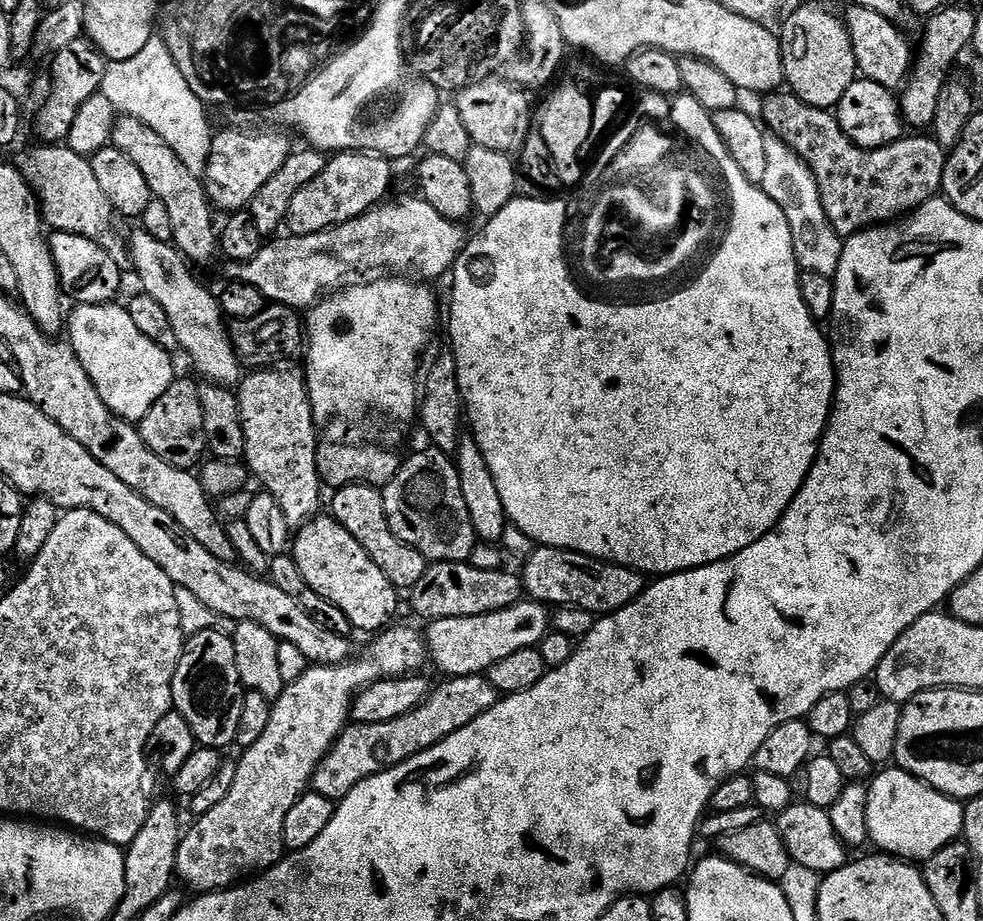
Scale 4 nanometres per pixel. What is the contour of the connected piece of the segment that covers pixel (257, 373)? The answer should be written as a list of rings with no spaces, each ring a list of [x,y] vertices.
[[[252,370],[238,386],[240,421],[244,431],[243,463],[282,506],[289,525],[304,526],[321,511],[322,481],[316,468],[316,420],[308,397],[308,382],[296,370]]]

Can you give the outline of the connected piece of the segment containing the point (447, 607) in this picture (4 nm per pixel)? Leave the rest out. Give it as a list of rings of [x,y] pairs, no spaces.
[[[436,562],[412,588],[412,608],[424,622],[442,618],[474,618],[506,610],[525,599],[524,581],[500,568],[480,569],[471,562]]]

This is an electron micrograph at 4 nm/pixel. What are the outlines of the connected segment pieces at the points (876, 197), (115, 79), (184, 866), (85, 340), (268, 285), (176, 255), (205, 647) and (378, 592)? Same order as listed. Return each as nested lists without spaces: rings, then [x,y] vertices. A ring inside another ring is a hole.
[[[777,90],[765,95],[763,100],[762,120],[767,131],[773,136],[782,138],[782,142],[786,142],[786,146],[790,146],[794,154],[798,154],[808,163],[808,168],[818,182],[826,218],[830,218],[834,230],[841,238],[903,218],[915,212],[941,191],[946,149],[931,135],[908,134],[885,148],[859,148],[850,138],[846,138],[846,134],[840,129],[840,124],[831,111],[810,106],[788,90]]]
[[[153,38],[141,52],[134,54],[134,58],[109,63],[102,81],[102,95],[116,107],[117,113],[133,116],[146,122],[156,134],[166,138],[166,146],[170,146],[170,150],[174,150],[174,154],[178,154],[178,158],[182,158],[186,168],[193,174],[199,177],[205,175],[208,155],[212,149],[214,128],[208,125],[208,116],[204,113],[206,104],[187,85],[178,68],[178,63],[174,62],[170,52],[166,50],[163,39]]]
[[[396,627],[381,631],[373,639],[377,640],[365,650],[361,660],[352,658],[343,664],[310,666],[275,697],[270,708],[272,713],[269,711],[266,716],[268,725],[266,730],[262,730],[262,738],[258,738],[258,742],[254,742],[254,746],[243,753],[240,764],[235,765],[236,777],[234,786],[230,786],[230,794],[226,794],[226,798],[222,798],[222,802],[218,802],[214,810],[199,817],[189,832],[187,829],[181,835],[176,855],[176,876],[179,883],[181,880],[182,883],[189,884],[196,894],[223,892],[226,888],[267,872],[284,859],[286,814],[290,814],[290,806],[294,806],[294,802],[298,802],[301,795],[309,791],[316,768],[328,755],[340,733],[349,727],[352,702],[356,698],[356,693],[376,682],[419,673],[423,669],[420,667],[423,666],[424,660],[426,664],[429,659],[428,646],[421,633],[419,636],[412,628]]]
[[[116,302],[76,304],[66,320],[66,340],[108,409],[122,420],[139,422],[150,414],[150,406],[166,394],[178,372],[172,365],[173,353],[150,342],[150,338],[134,326],[127,307],[118,305]]]
[[[422,198],[415,199],[400,200],[397,204],[381,203],[356,220],[318,234],[288,234],[285,240],[265,243],[254,259],[229,263],[227,279],[258,286],[265,301],[272,304],[308,310],[349,282],[373,274],[411,278],[417,282],[447,277],[464,250],[466,235],[460,229],[463,227],[457,221],[442,218],[442,214]]]
[[[140,226],[132,234],[130,232],[128,238],[131,242],[130,262],[140,276],[141,289],[145,295],[161,303],[174,327],[176,343],[181,351],[190,356],[195,368],[204,376],[203,379],[221,386],[237,385],[242,378],[242,368],[215,293],[198,282],[189,261],[172,244],[158,242]]]
[[[211,630],[187,637],[184,653],[174,674],[172,702],[175,711],[184,715],[186,722],[190,722],[199,747],[225,750],[224,748],[236,744],[235,727],[227,728],[220,717],[224,712],[224,704],[220,701],[220,683],[227,672],[232,674],[235,671],[236,645],[231,635],[220,630]]]
[[[328,514],[317,515],[297,532],[300,533],[295,533],[290,544],[290,555],[298,570],[302,570],[302,578],[310,582],[310,590],[322,594],[336,612],[346,614],[353,629],[361,628],[371,634],[387,629],[396,612],[396,588],[393,577],[376,566],[373,553]]]

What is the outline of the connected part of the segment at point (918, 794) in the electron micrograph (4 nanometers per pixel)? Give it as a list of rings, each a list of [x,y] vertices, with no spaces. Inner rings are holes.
[[[888,767],[885,772],[877,771],[867,785],[866,826],[869,841],[873,845],[876,843],[881,853],[905,862],[929,860],[938,854],[938,850],[955,845],[964,830],[965,805],[955,796],[945,796],[937,788],[929,787],[902,768]]]

